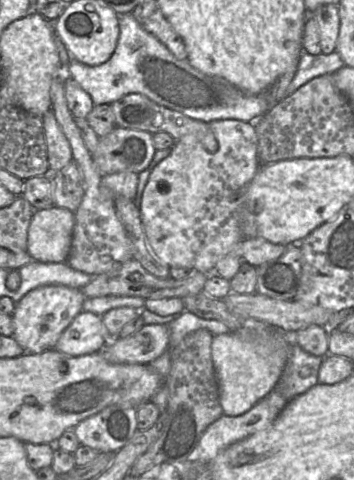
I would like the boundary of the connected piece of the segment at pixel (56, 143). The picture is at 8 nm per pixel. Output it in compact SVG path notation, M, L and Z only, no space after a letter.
M52 108L43 117L43 128L47 145L49 172L56 173L73 161L72 149Z

